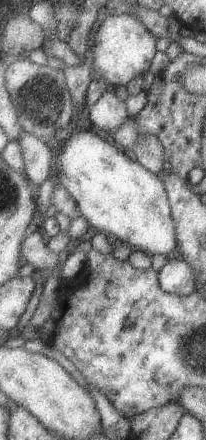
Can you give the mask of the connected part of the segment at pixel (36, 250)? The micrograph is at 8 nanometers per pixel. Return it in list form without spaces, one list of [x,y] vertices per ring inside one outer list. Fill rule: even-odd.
[[[32,229],[23,241],[21,255],[33,268],[45,273],[58,269],[63,259],[47,247],[47,243],[43,241],[43,235],[36,229]]]

